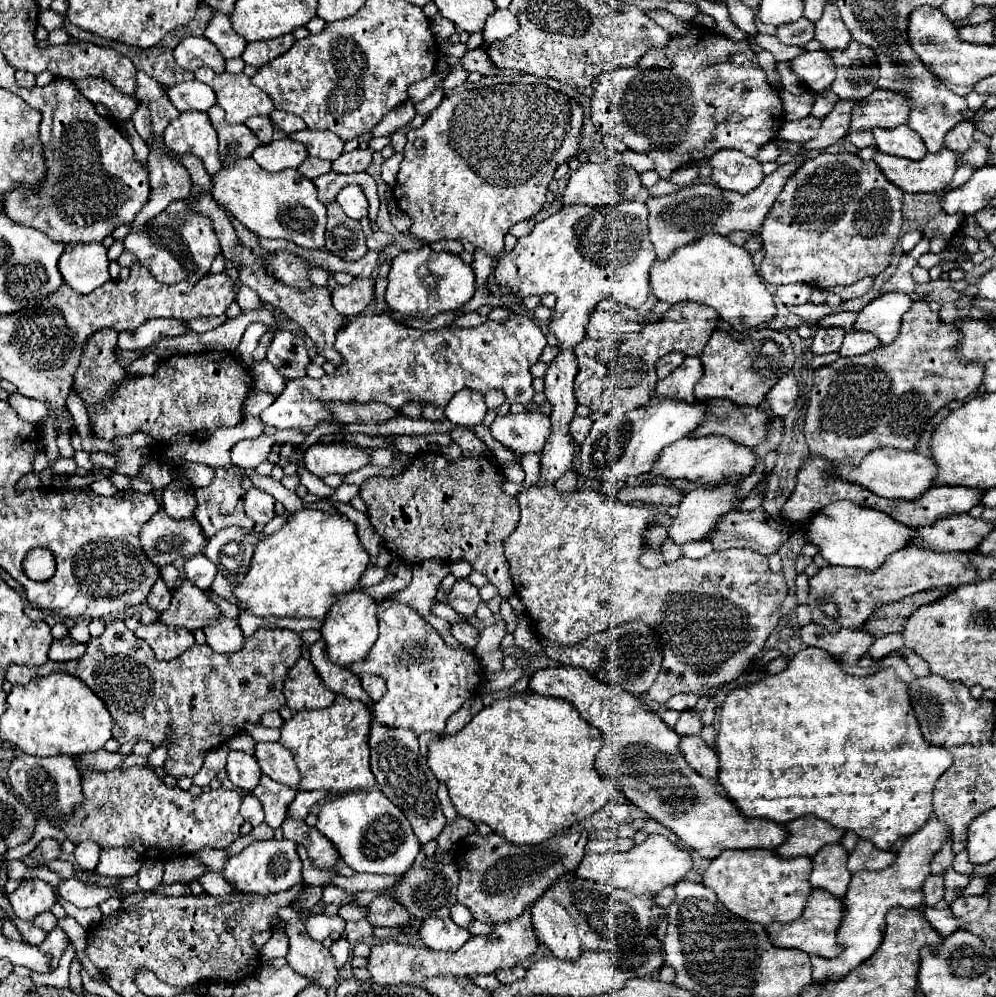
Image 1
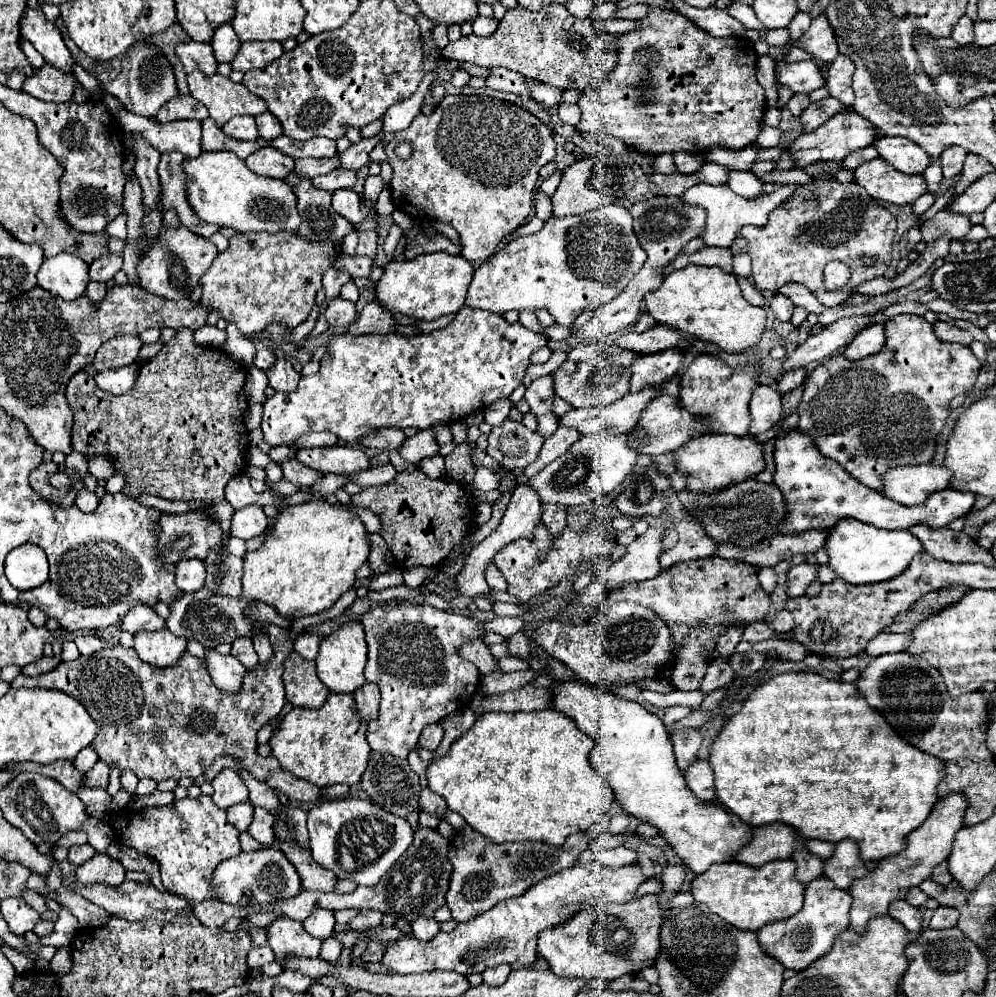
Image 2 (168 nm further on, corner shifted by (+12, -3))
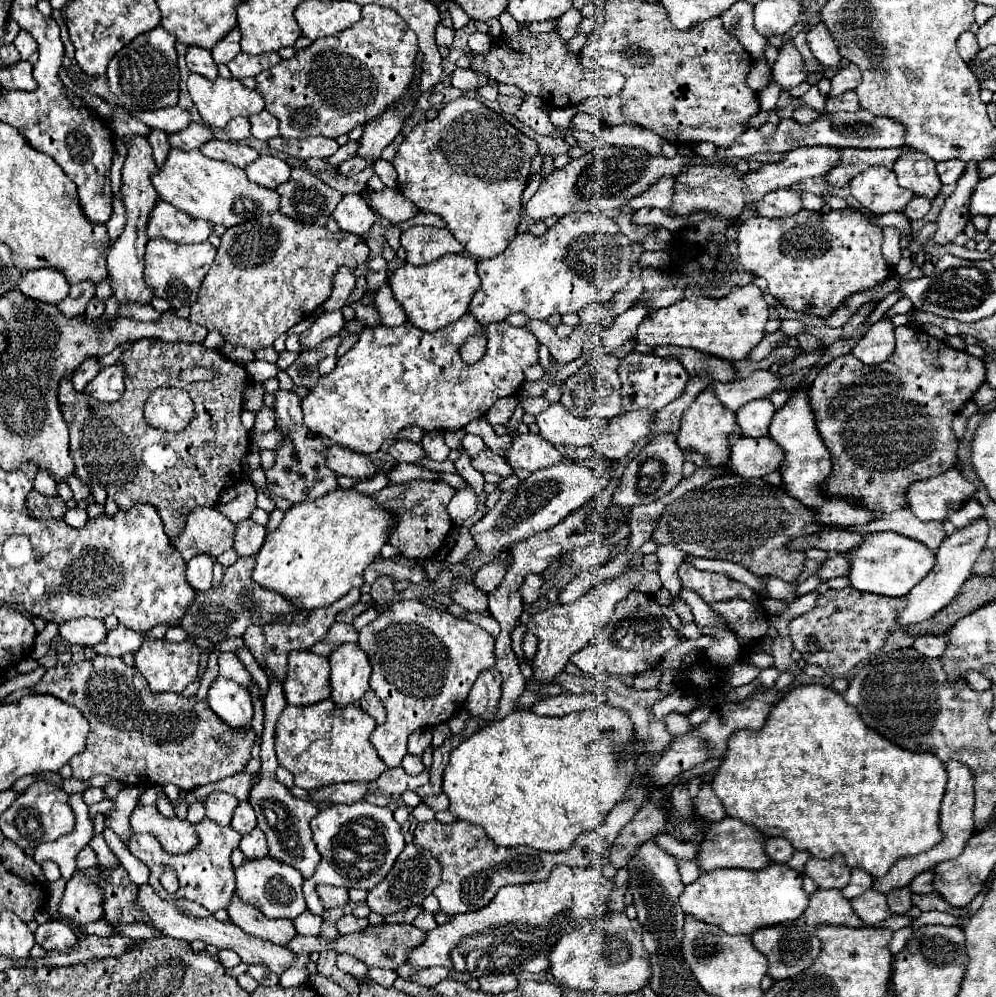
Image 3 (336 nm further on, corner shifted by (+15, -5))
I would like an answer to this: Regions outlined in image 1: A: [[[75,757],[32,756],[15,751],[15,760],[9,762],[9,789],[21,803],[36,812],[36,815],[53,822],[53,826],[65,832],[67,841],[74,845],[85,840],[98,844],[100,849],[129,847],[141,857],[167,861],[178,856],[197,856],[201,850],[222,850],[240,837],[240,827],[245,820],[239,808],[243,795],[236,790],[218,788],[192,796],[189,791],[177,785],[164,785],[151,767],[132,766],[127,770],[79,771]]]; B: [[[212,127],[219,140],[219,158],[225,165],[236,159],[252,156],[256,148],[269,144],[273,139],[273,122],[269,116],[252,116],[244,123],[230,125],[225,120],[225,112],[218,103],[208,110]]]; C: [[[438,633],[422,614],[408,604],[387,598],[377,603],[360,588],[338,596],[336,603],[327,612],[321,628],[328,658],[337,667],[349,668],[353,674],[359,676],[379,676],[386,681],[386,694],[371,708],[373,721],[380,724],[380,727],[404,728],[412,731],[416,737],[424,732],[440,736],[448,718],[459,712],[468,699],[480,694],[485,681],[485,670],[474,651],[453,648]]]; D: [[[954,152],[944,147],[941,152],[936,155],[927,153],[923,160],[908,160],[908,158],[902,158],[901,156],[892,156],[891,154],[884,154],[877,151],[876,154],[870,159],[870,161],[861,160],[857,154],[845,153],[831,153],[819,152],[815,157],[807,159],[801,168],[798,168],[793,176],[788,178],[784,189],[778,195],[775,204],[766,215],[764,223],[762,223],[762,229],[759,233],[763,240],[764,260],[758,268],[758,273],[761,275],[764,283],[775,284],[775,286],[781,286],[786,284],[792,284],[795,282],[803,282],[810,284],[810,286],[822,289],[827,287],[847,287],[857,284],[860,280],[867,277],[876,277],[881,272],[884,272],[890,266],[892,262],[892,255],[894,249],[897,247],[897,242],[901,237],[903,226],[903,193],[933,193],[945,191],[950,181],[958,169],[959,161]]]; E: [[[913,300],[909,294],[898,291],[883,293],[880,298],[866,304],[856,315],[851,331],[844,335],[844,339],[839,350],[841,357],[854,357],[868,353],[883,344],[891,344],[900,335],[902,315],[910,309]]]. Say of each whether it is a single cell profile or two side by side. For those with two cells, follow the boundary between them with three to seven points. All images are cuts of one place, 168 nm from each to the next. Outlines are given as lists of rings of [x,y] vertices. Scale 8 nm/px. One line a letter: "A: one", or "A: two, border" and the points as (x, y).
A: two, border (81, 771), (80, 785), (84, 796), (83, 801), (68, 816), (53, 822)
B: two, border (242, 123), (253, 133), (263, 143)
C: two, border (377, 603), (375, 612), (378, 627), (377, 638), (366, 658), (362, 662), (348, 667)
D: two, border (871, 158), (883, 176), (903, 192)
E: two, border (851, 331), (870, 331), (881, 344)

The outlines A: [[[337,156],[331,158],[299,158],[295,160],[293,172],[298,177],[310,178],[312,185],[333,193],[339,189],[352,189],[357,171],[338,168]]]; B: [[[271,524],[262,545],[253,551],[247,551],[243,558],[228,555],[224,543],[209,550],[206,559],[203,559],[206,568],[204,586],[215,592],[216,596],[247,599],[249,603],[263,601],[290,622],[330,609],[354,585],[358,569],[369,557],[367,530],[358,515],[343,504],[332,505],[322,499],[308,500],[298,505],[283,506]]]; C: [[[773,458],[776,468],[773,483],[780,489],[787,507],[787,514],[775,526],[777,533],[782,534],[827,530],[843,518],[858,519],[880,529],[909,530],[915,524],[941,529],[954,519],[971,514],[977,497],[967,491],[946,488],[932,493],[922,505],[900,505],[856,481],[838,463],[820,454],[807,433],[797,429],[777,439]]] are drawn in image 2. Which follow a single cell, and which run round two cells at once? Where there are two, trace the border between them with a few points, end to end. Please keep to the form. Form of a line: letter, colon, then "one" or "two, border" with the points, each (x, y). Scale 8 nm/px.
A: two, border (337, 168), (333, 168), (327, 173), (313, 176), (310, 179)
B: two, border (243, 558), (240, 578), (239, 597)
C: one

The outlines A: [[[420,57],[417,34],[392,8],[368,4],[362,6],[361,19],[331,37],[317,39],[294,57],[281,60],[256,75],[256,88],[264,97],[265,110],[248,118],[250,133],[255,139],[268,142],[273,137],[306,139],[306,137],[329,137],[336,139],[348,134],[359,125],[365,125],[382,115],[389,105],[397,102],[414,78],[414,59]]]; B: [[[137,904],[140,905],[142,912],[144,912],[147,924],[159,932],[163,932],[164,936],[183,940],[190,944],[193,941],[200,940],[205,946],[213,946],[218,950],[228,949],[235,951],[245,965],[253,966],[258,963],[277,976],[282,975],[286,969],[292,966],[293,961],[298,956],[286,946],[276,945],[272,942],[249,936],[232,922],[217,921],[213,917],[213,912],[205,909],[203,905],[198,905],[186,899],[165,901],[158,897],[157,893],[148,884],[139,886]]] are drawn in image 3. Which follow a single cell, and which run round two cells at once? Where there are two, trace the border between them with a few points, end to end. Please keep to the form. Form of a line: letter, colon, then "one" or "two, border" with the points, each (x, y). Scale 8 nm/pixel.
A: two, border (265, 110), (278, 121), (280, 135)
B: one

